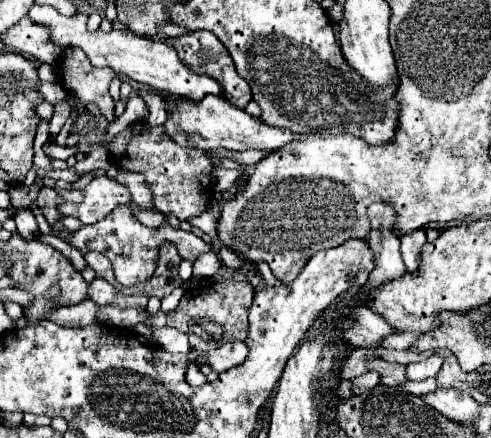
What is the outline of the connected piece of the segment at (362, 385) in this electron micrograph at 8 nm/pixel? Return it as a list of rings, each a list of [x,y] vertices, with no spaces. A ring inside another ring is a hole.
[[[367,372],[367,374],[363,374],[363,376],[359,376],[359,378],[355,378],[355,380],[353,380],[355,394],[357,394],[357,388],[359,388],[361,392],[365,392],[365,390],[375,388],[379,382],[381,382],[381,376],[379,376],[377,372]]]

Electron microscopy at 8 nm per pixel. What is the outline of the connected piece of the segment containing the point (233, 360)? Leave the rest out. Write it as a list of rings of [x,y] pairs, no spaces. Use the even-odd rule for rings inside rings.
[[[229,342],[229,344],[221,344],[209,352],[189,352],[189,362],[195,362],[197,366],[209,364],[215,372],[227,372],[239,364],[245,362],[247,358],[247,346],[243,342]],[[201,356],[205,358],[205,362],[201,362]]]

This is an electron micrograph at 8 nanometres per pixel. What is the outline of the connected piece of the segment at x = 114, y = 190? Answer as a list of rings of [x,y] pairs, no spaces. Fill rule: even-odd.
[[[107,176],[93,178],[83,188],[83,200],[71,202],[61,198],[61,204],[57,206],[61,216],[75,216],[83,224],[95,224],[97,220],[105,218],[115,206],[129,202],[129,190],[121,186],[117,180],[111,180]]]

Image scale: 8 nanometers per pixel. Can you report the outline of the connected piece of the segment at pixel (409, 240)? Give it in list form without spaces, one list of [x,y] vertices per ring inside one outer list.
[[[419,228],[419,230],[413,230],[405,236],[401,236],[401,256],[405,266],[407,266],[407,272],[409,274],[415,274],[419,272],[419,264],[421,264],[421,248],[425,246],[425,230]]]

